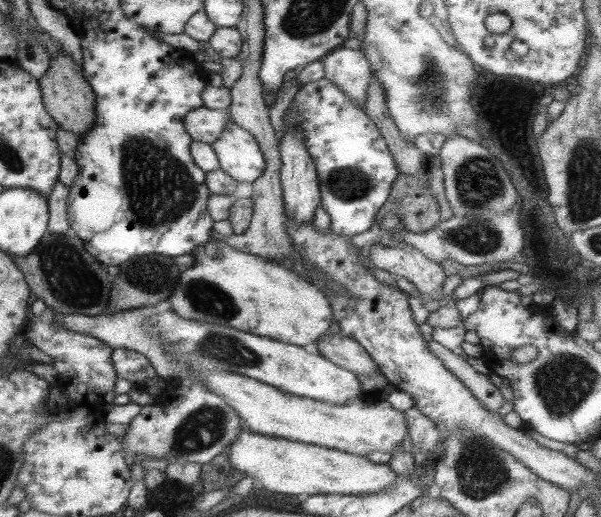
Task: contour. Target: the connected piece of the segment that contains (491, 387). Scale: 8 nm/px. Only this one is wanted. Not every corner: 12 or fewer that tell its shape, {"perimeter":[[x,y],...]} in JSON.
{"perimeter":[[433,339],[432,353],[492,413],[506,400],[488,375]]}

